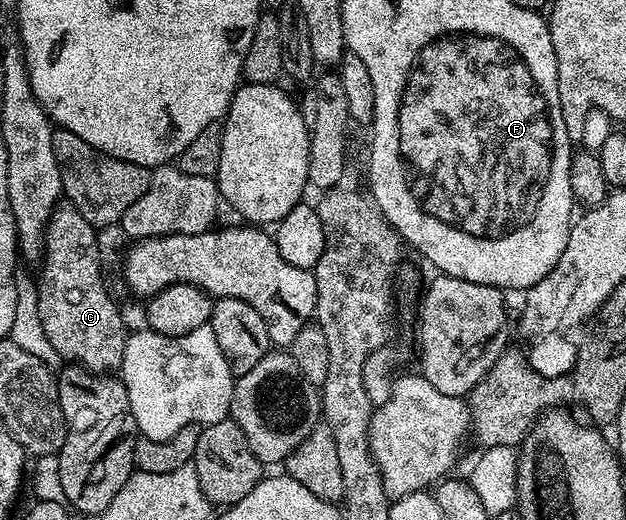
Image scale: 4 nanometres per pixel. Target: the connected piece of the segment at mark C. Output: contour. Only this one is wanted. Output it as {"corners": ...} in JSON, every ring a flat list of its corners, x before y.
{"corners":[[59,204,54,207,42,245,42,271,36,274,40,320,44,320,44,330,59,359,91,372,110,372,113,366,115,369,122,365,128,329,106,287,106,278,102,275,102,250,94,234,97,234,96,227,84,220,77,206]]}

